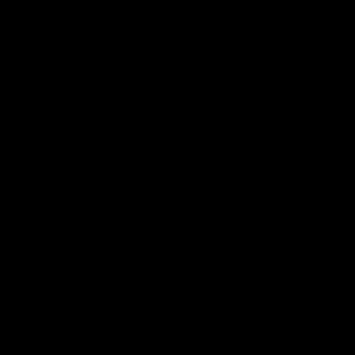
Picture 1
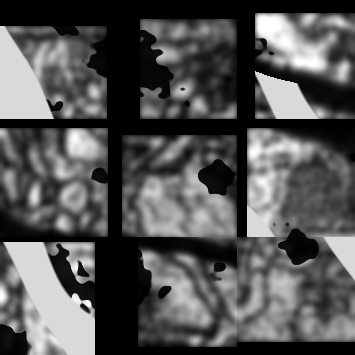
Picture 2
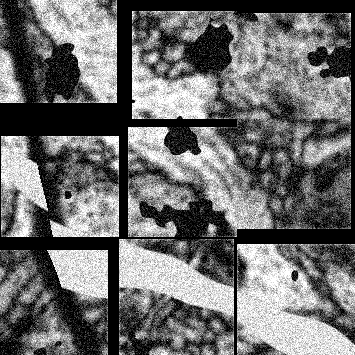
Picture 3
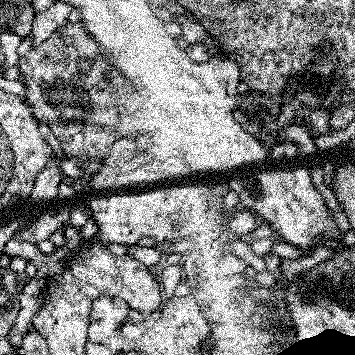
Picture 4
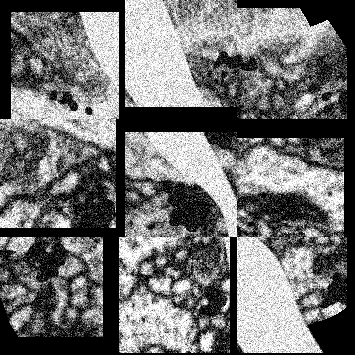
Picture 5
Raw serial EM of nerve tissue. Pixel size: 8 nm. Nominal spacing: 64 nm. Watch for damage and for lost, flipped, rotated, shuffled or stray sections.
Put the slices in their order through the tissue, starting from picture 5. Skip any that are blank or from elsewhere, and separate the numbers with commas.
5, 3, 4, 2

